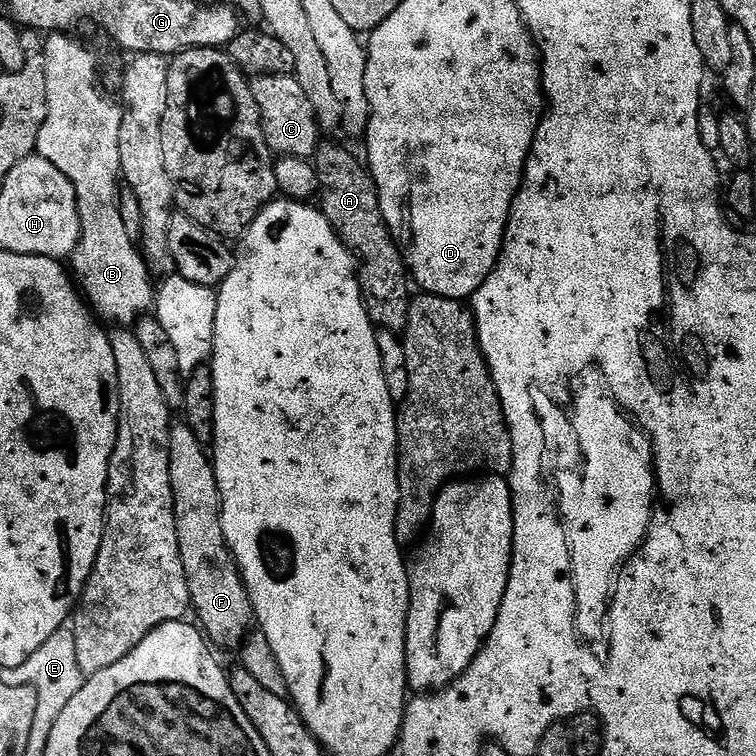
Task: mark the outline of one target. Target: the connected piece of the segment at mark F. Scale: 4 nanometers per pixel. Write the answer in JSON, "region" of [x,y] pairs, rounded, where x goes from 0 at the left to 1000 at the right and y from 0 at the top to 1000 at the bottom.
{"region":[[[242,558],[229,560],[225,574],[225,643],[233,676],[235,728],[241,733],[241,749],[246,754],[246,770],[251,775],[254,804],[257,815],[258,810],[261,815],[258,819],[271,843],[282,853],[292,852],[296,857],[307,857],[311,852],[321,853],[336,825],[333,792],[328,790],[323,766],[317,762],[317,751],[312,747],[310,733],[302,726],[302,718],[294,701],[291,649],[286,636],[283,610],[267,590],[267,585],[262,585],[262,579],[257,579],[257,569],[251,569],[251,563]]]}

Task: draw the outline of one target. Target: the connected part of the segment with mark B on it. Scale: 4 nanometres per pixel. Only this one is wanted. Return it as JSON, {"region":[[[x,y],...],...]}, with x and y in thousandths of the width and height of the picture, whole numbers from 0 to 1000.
{"region":[[[69,45],[57,54],[61,77],[61,161],[50,177],[48,201],[63,212],[93,241],[101,253],[101,266],[106,279],[106,317],[93,340],[93,360],[104,385],[114,393],[123,414],[134,425],[149,423],[153,431],[175,431],[204,407],[208,382],[201,381],[202,361],[196,353],[189,332],[175,319],[175,307],[164,292],[164,280],[159,276],[159,249],[161,254],[161,198],[159,197],[159,173],[161,172],[163,142],[153,138],[138,123],[132,112],[132,95],[127,91],[127,79],[90,45]]]}

